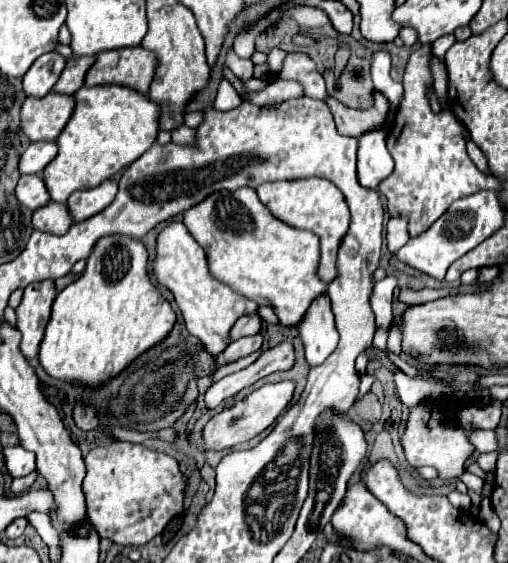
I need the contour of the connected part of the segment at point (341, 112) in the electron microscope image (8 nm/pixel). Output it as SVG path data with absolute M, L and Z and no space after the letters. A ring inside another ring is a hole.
M377 90L374 91L374 97L373 108L367 110L351 110L333 96L327 96L323 102L329 106L339 134L359 136L363 130L367 130L367 126L375 126L375 122L379 122L379 118L389 112L389 100Z

